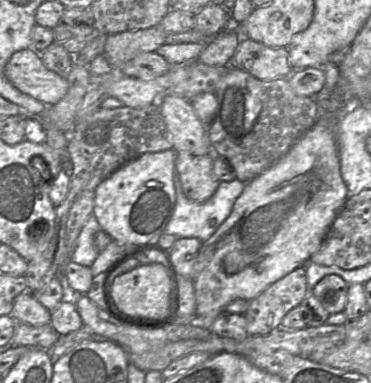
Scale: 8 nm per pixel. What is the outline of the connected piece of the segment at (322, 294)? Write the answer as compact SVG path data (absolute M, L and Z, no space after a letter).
M328 275L322 278L310 291L333 315L344 311L347 301L348 284L339 276Z

